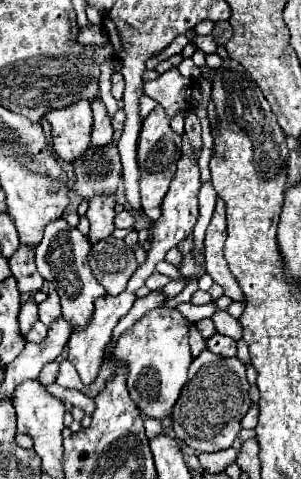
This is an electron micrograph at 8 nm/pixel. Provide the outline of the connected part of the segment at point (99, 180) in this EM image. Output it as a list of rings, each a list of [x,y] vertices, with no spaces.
[[[116,144],[104,148],[88,148],[82,158],[72,162],[74,190],[84,200],[94,194],[114,194],[120,180],[120,156]]]

